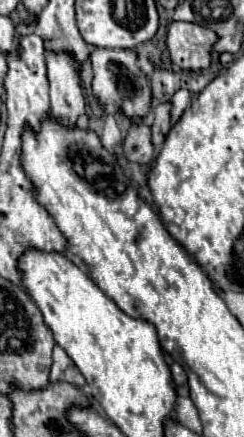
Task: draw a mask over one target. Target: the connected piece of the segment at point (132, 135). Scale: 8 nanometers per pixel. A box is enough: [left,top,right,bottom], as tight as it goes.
[123,124,155,164]

